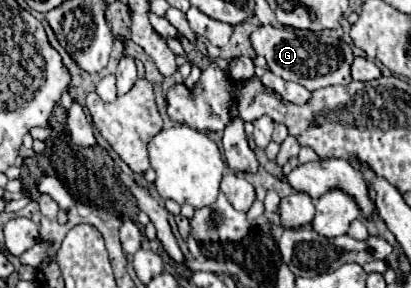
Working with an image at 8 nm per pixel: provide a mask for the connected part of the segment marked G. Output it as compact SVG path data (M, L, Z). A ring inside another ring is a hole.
M261 25L251 33L253 49L267 59L267 67L281 79L301 83L309 91L329 85L349 85L349 67L353 61L351 47L341 39L331 39L329 35L319 35L313 31L295 31L289 27Z

